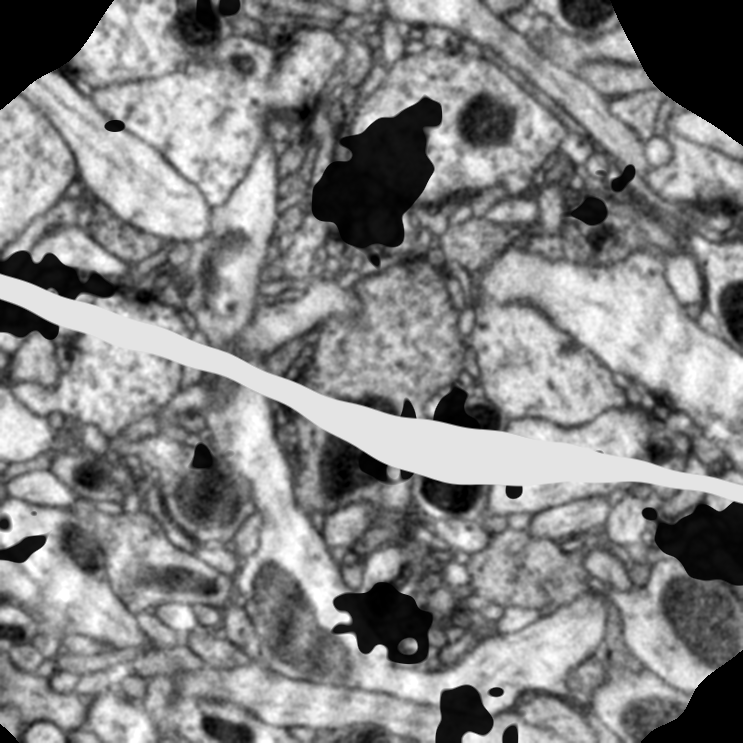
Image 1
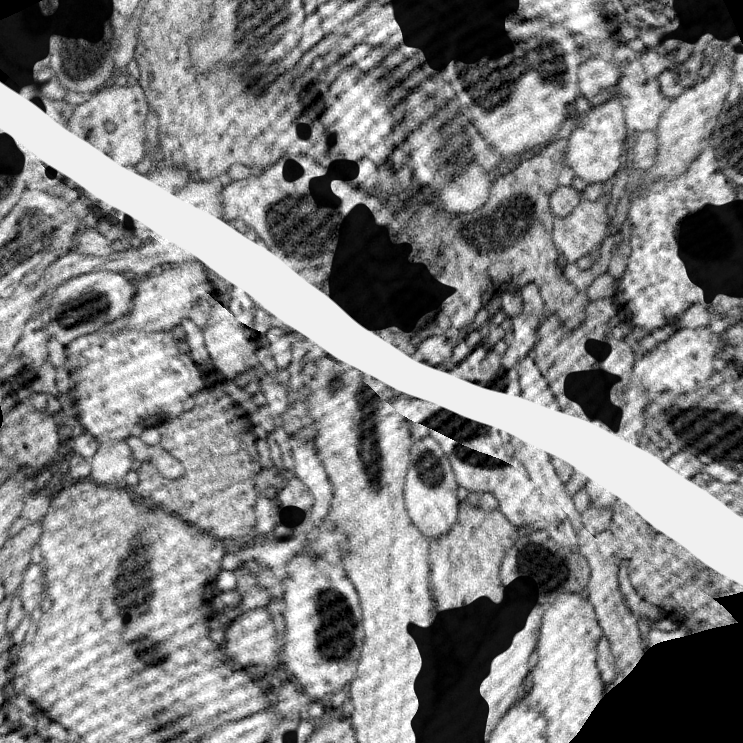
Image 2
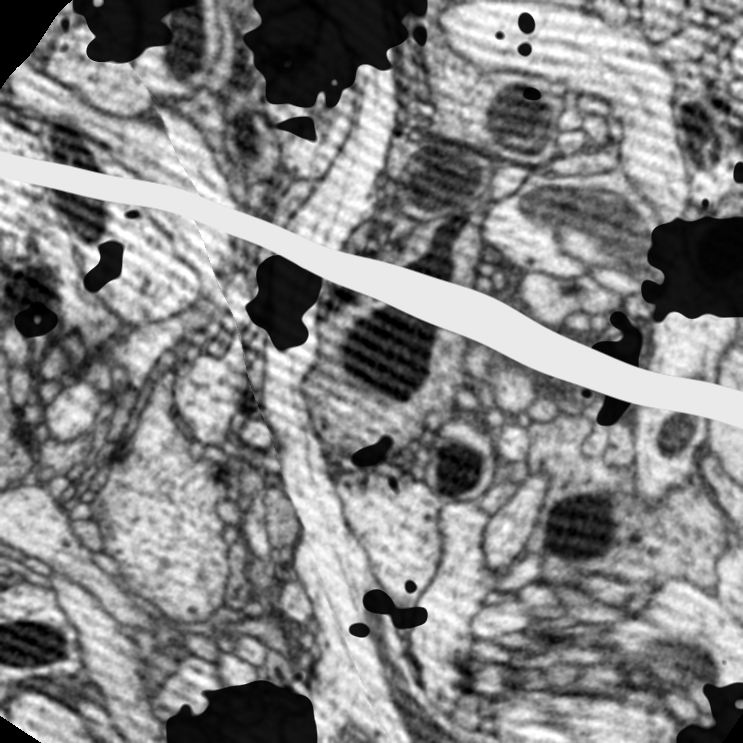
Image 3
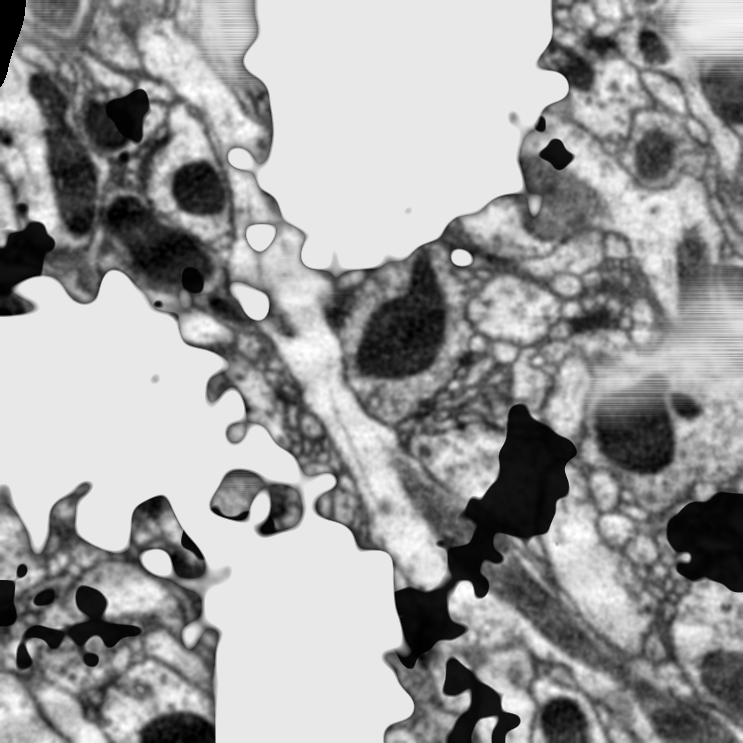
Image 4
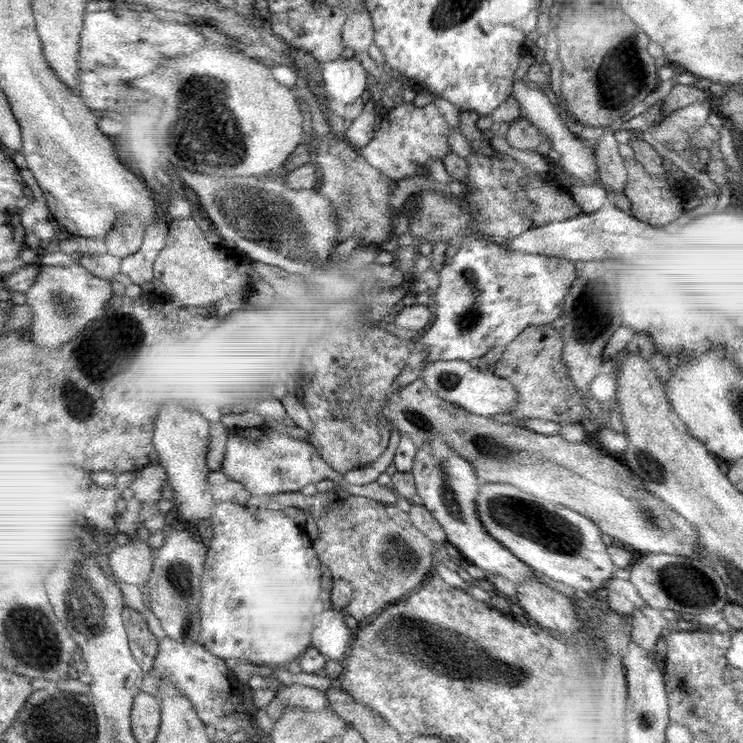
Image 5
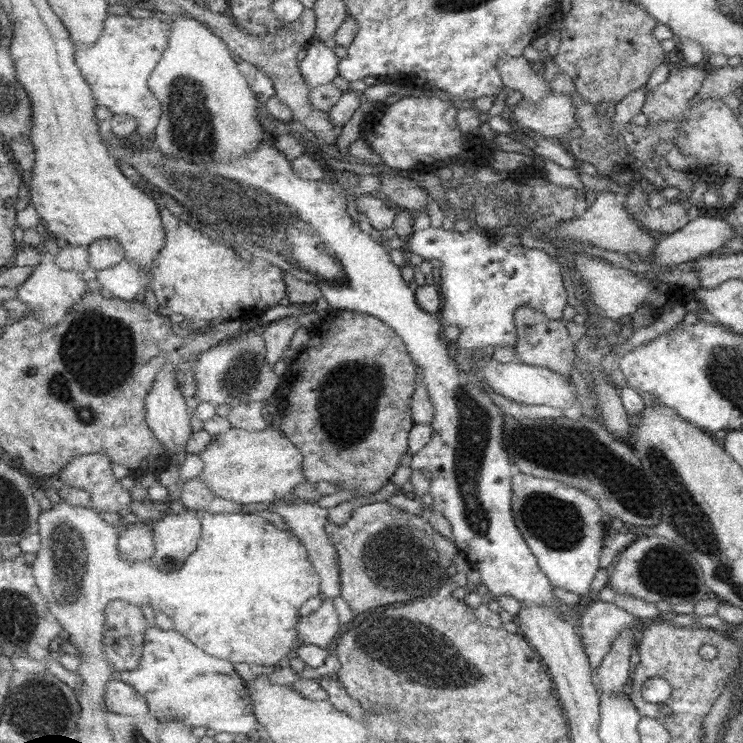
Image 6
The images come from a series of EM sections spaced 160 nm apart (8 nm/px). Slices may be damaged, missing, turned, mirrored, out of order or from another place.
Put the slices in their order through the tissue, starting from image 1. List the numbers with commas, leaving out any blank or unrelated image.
1, 3, 4, 6, 5, 2

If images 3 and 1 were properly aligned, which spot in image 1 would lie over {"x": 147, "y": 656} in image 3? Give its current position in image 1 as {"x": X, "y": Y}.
{"x": 607, "y": 95}

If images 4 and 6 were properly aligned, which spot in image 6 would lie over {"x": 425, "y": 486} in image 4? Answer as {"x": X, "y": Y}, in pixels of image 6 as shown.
{"x": 292, "y": 249}

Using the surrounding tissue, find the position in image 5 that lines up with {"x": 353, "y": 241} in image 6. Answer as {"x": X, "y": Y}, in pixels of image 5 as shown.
{"x": 350, "y": 247}

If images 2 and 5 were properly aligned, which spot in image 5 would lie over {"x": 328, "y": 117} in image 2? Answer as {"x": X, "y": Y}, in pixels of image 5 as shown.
{"x": 178, "y": 296}

